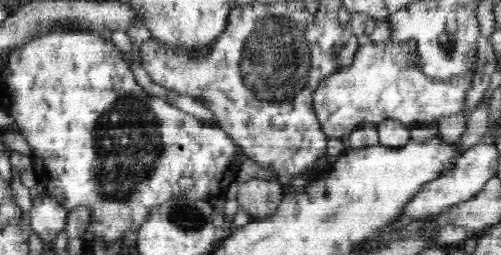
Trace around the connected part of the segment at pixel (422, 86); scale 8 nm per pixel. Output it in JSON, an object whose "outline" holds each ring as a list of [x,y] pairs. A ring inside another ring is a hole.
{"outline":[[[381,41],[379,43],[368,42],[360,47],[355,55],[353,64],[349,68],[339,69],[333,76],[324,80],[313,95],[313,110],[321,124],[321,129],[329,138],[345,139],[359,125],[367,123],[380,124],[381,121],[392,119],[400,121],[407,127],[436,123],[441,117],[459,115],[465,109],[465,97],[473,85],[476,71],[463,77],[451,77],[447,81],[438,81],[428,77],[416,67],[417,44],[415,41],[395,42]]]}

